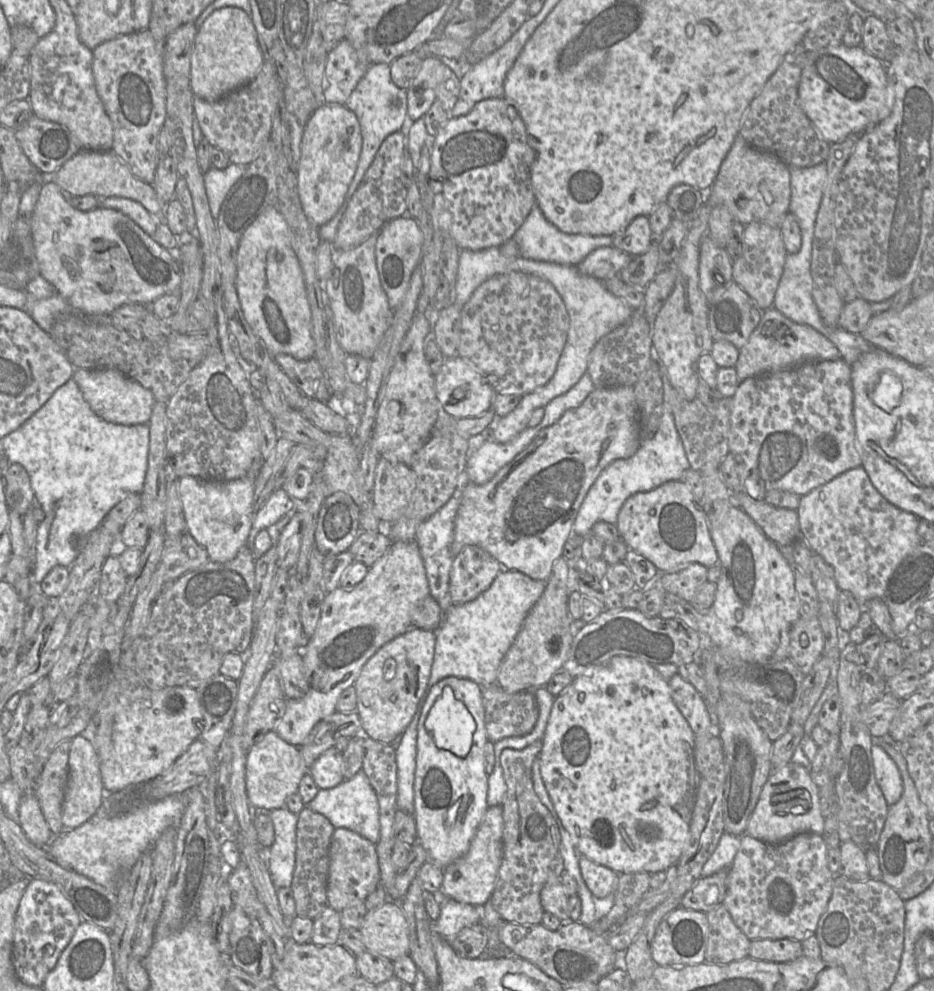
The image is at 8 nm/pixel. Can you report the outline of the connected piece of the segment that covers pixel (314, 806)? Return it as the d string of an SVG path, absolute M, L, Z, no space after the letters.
M363 769L359 770L352 778L344 780L333 788L319 789L316 797L306 806L312 811L327 817L335 828L350 829L375 845L379 841L380 814L378 799Z

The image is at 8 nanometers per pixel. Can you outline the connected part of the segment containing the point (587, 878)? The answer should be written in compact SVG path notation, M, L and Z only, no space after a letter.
M579 855L579 865L583 880L595 898L603 899L615 893L618 873L582 855Z

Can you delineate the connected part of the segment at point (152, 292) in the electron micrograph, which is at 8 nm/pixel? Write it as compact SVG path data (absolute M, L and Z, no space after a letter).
M52 180L44 182L30 215L35 257L39 274L72 307L87 314L109 314L124 304L151 305L157 298L177 293L181 285L179 261L154 241L130 217L122 212L96 207L81 211L69 203L69 197Z

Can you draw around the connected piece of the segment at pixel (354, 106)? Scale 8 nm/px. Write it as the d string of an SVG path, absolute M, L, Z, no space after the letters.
M387 63L369 65L366 73L356 85L344 106L354 112L357 116L362 133L362 149L356 173L349 186L343 205L329 222L320 226L318 229L320 239L331 243L335 239L338 226L352 196L358 189L383 141L390 134L402 131L402 129L406 128L407 124L411 121L407 115L407 90L398 88L392 82L390 65Z

